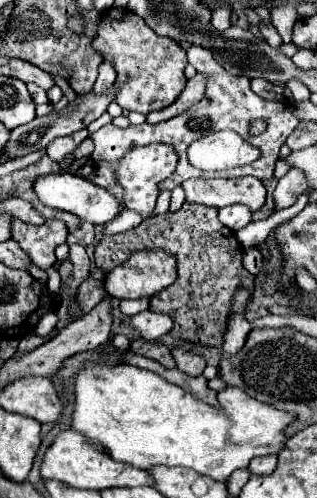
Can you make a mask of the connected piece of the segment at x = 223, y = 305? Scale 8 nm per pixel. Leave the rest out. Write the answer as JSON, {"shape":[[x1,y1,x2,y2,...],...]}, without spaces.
{"shape":[[186,201,174,213,168,211,164,215,154,215,124,233,104,235,94,251,94,259,100,269,110,271,112,267,122,265,132,253,144,249,164,249,176,259,178,279,150,299,152,311,170,313,174,317,174,329,170,335,192,343,220,347,232,295,240,287,252,291,254,277,242,265,242,249,238,239,218,221,218,209]]}

